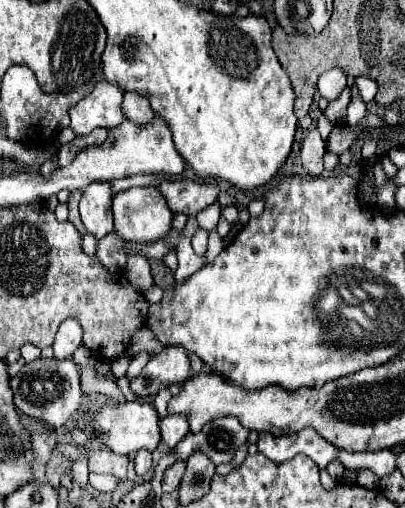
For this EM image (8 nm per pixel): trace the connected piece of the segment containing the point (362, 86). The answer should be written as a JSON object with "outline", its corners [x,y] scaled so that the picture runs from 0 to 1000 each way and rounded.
{"outline":[[[879,152],[879,171],[899,203],[914,203],[933,179],[933,167],[914,152]]]}

